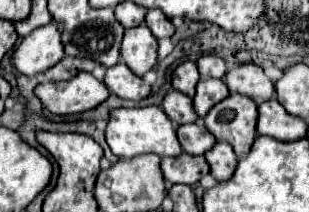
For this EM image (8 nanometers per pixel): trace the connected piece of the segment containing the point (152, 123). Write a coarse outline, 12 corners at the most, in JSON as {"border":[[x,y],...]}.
{"border":[[162,107],[114,109],[114,155],[178,157],[176,127]]}

